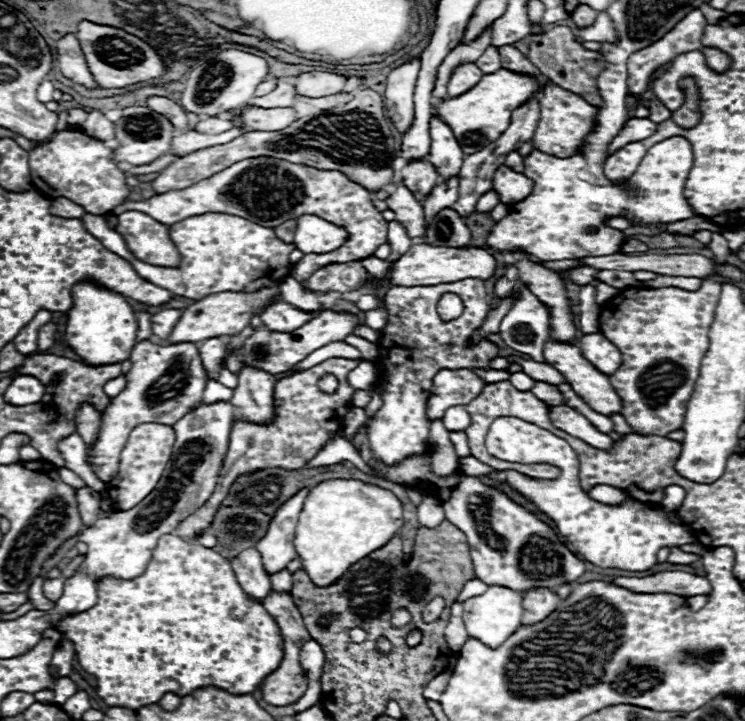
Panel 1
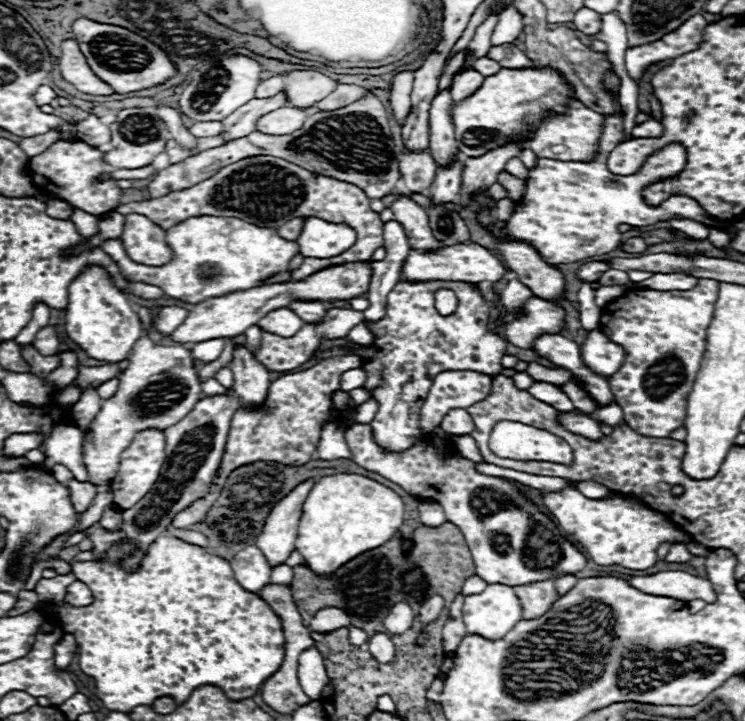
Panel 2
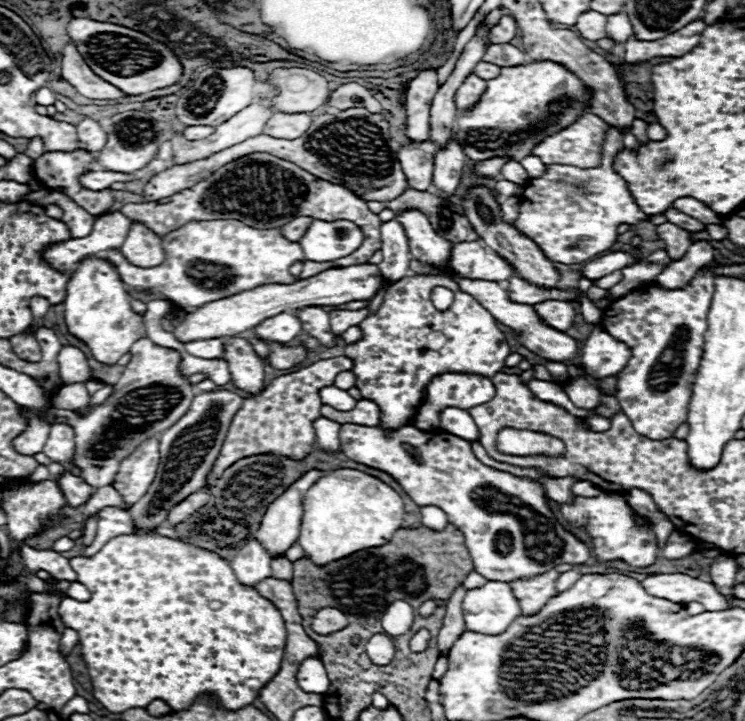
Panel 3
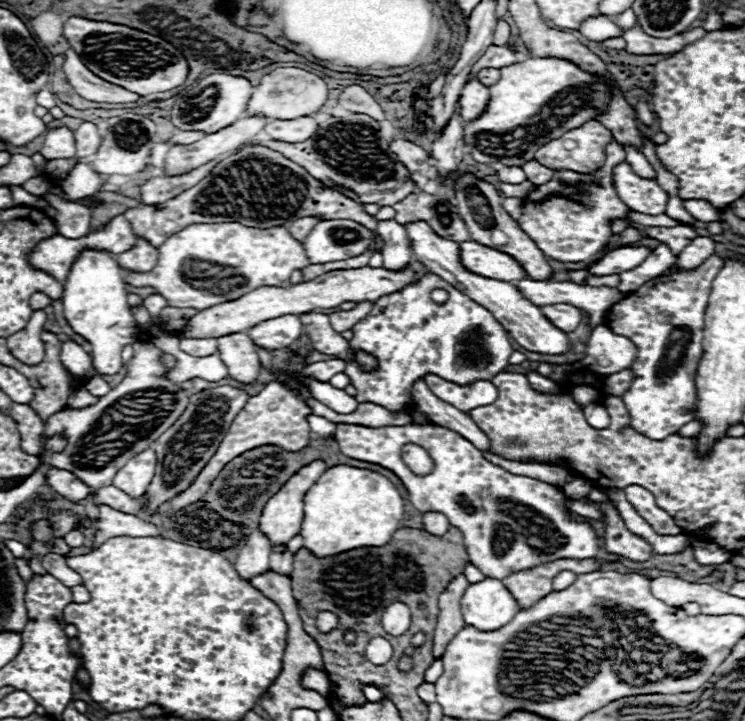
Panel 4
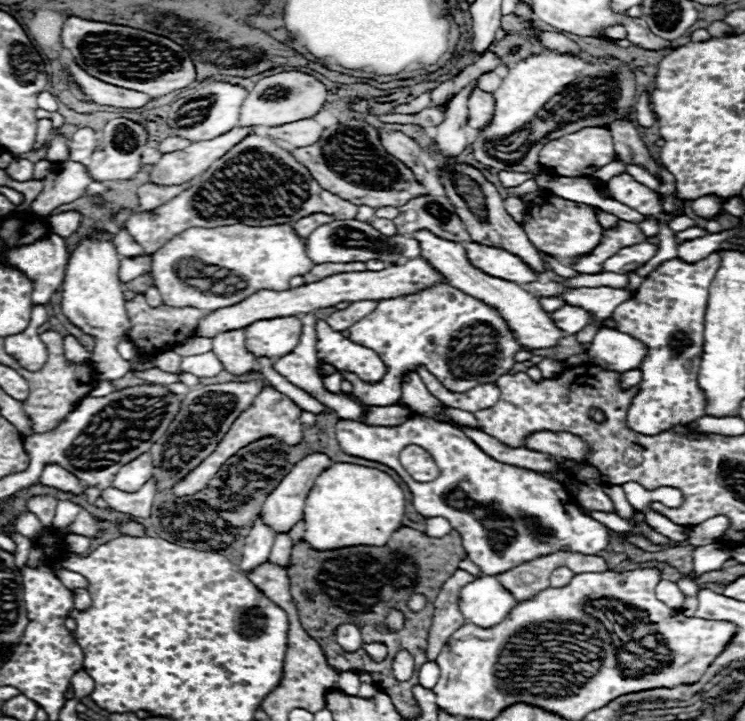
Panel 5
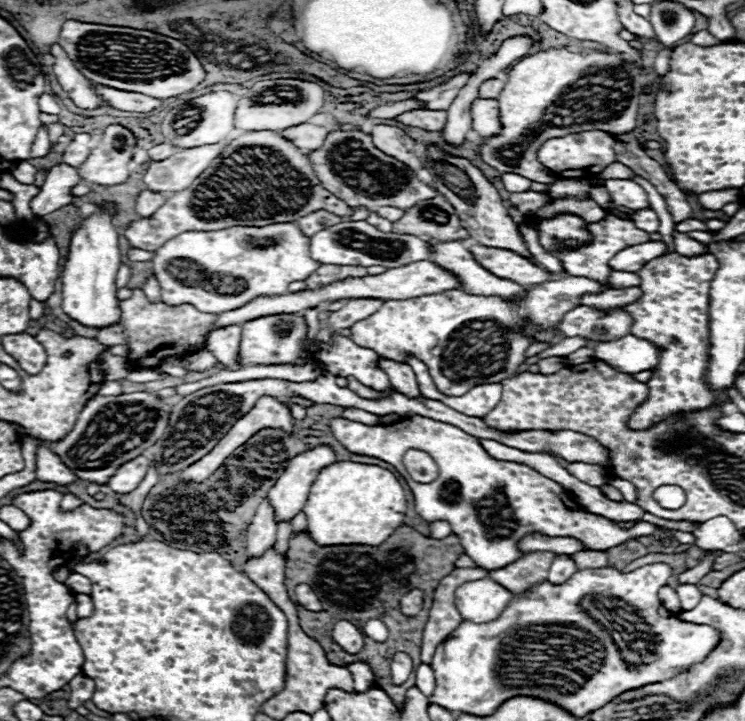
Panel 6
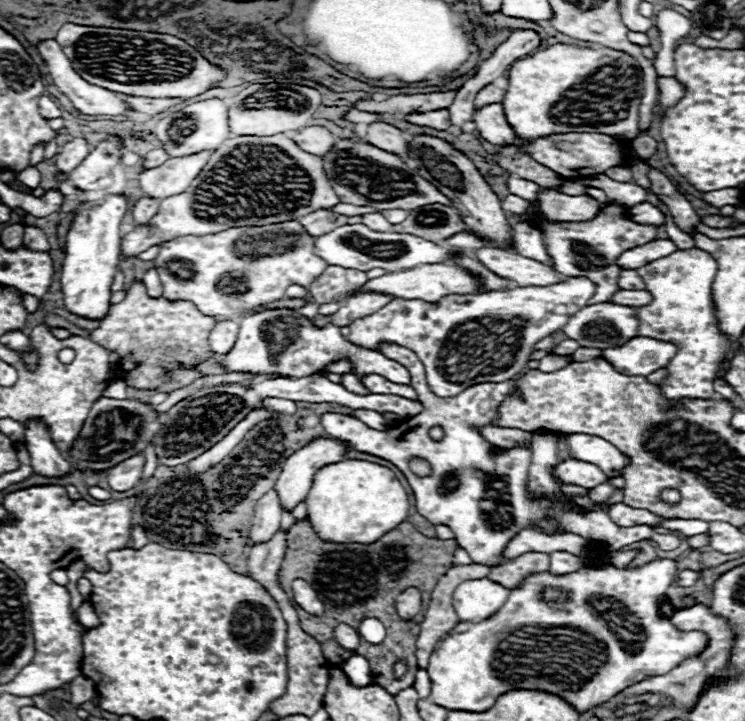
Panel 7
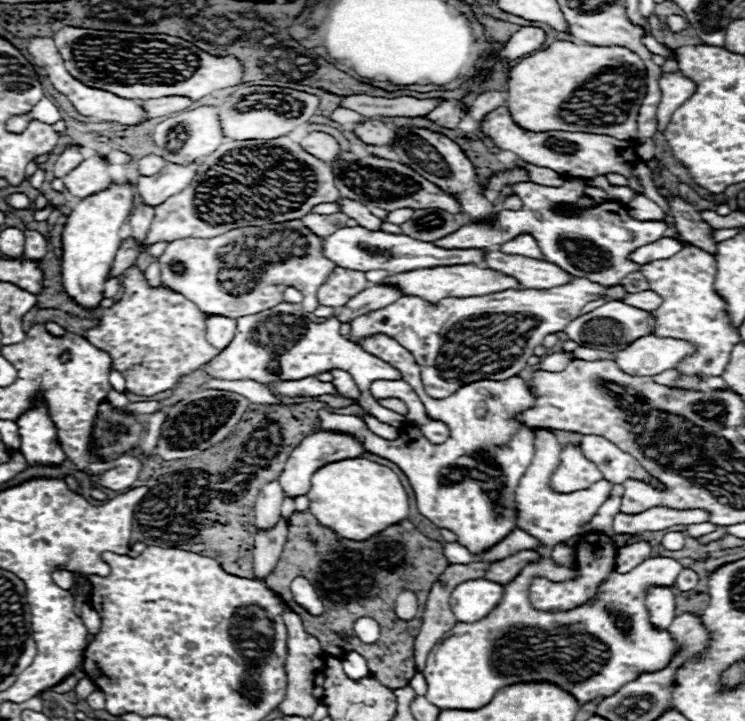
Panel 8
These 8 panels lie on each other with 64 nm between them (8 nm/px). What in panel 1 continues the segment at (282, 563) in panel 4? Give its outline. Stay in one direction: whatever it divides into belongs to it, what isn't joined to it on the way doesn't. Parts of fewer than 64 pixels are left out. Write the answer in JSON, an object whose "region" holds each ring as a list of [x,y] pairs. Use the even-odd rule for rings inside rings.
{"region":[[[284,568],[284,570],[278,572],[278,574],[272,574],[270,580],[272,580],[272,588],[274,588],[274,590],[278,590],[278,592],[290,592],[292,574],[288,572],[288,568]]]}

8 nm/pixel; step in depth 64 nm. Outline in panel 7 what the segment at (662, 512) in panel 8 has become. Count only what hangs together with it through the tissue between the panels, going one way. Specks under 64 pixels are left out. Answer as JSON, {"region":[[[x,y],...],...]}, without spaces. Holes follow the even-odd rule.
{"region":[[[616,504],[612,510],[612,520],[620,526],[620,528],[630,528],[630,526],[638,526],[638,524],[648,524],[648,526],[654,526],[658,528],[662,520],[668,520],[664,516],[658,516],[654,512],[648,512],[648,510],[634,510],[634,508],[628,508],[624,504]]]}

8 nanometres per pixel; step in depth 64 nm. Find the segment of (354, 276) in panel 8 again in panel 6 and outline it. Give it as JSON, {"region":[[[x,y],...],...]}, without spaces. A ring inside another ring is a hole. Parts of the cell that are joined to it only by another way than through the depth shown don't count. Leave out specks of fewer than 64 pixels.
{"region":[[[322,266],[318,268],[318,272],[314,272],[308,280],[306,280],[306,286],[310,290],[314,288],[320,288],[320,286],[326,286],[326,284],[332,284],[336,280],[344,280],[344,278],[360,278],[360,276],[366,276],[366,268],[362,266]]]}

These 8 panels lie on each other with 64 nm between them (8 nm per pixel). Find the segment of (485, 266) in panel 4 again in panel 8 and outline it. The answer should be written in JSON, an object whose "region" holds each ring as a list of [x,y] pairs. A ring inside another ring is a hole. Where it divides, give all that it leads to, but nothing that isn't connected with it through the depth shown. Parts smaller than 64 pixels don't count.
{"region":[[[486,250],[486,266],[504,272],[506,276],[512,276],[520,280],[524,288],[554,288],[562,286],[574,280],[572,274],[564,272],[552,262],[546,260],[534,260],[526,256],[514,256],[514,254],[504,254],[504,252],[490,252]]]}

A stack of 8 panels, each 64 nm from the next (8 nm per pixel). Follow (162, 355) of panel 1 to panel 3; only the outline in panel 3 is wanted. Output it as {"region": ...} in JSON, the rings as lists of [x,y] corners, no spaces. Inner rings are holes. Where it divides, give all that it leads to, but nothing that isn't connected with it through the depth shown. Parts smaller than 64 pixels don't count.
{"region":[[[140,338],[136,344],[132,344],[130,354],[130,364],[116,382],[112,394],[102,404],[94,406],[88,414],[76,414],[74,410],[54,410],[46,416],[50,424],[72,426],[72,462],[78,468],[74,474],[84,478],[92,488],[112,484],[122,460],[132,454],[138,444],[152,436],[160,436],[164,430],[176,424],[176,420],[188,412],[194,398],[194,390],[188,380],[178,374],[178,352],[160,348],[148,338]]]}

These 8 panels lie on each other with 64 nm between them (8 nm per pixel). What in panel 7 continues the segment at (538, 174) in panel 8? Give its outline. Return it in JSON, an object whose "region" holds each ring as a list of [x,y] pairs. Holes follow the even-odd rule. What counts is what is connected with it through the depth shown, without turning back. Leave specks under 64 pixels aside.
{"region":[[[496,148],[496,152],[502,152],[502,156],[494,154],[494,160],[514,176],[532,180],[544,188],[556,188],[564,182],[564,178],[560,178],[556,172],[540,166],[538,162],[532,162],[532,158],[524,152],[518,152],[514,148]]]}

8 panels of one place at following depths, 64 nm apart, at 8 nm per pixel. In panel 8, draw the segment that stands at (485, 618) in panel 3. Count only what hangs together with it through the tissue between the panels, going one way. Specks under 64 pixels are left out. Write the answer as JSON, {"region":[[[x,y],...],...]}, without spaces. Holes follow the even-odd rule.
{"region":[[[478,578],[462,582],[450,596],[450,608],[458,622],[478,622],[496,608],[504,588],[502,584]]]}

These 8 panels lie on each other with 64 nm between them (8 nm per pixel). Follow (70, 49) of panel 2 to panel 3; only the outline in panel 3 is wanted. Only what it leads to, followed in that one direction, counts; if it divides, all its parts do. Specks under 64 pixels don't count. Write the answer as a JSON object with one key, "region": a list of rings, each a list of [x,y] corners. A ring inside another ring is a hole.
{"region":[[[72,42],[66,44],[62,52],[62,78],[70,82],[82,96],[92,100],[116,100],[128,96],[126,92],[120,92],[120,88],[114,88],[96,76]]]}

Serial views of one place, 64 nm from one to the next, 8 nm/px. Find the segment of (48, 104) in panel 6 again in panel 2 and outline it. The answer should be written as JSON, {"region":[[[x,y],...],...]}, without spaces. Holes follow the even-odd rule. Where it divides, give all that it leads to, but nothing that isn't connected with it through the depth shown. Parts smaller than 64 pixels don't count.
{"region":[[[40,86],[40,88],[36,90],[36,104],[38,104],[38,106],[50,104],[54,98],[56,98],[56,94],[54,94],[54,90],[52,90],[50,86]]]}

